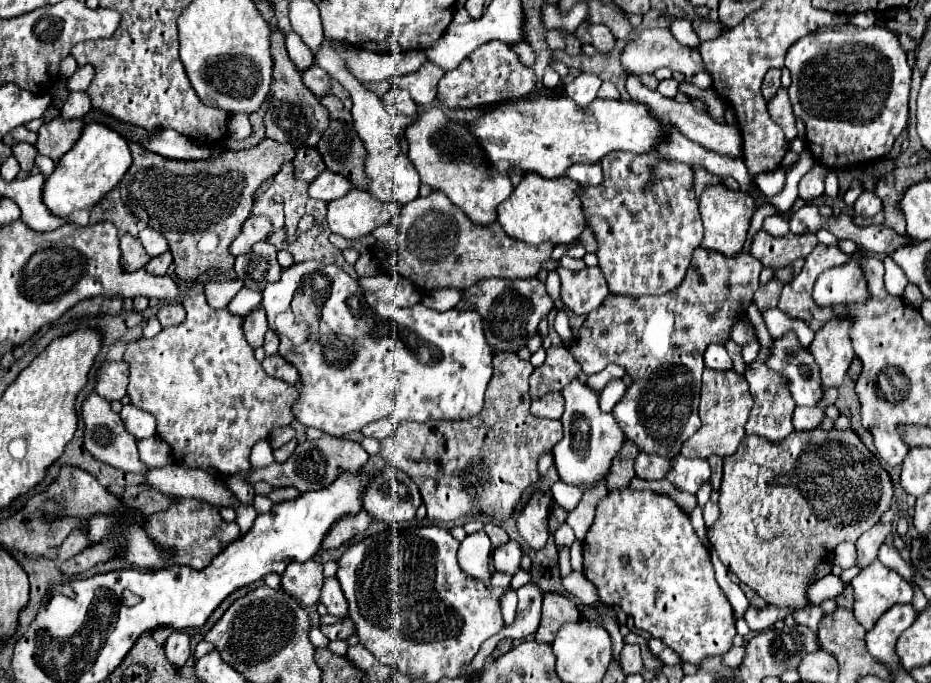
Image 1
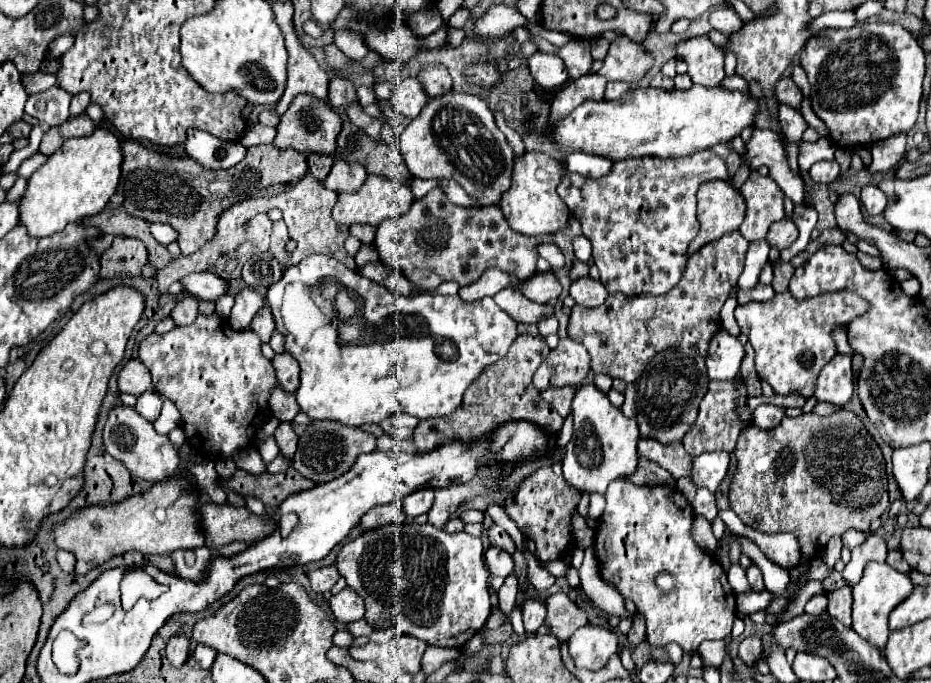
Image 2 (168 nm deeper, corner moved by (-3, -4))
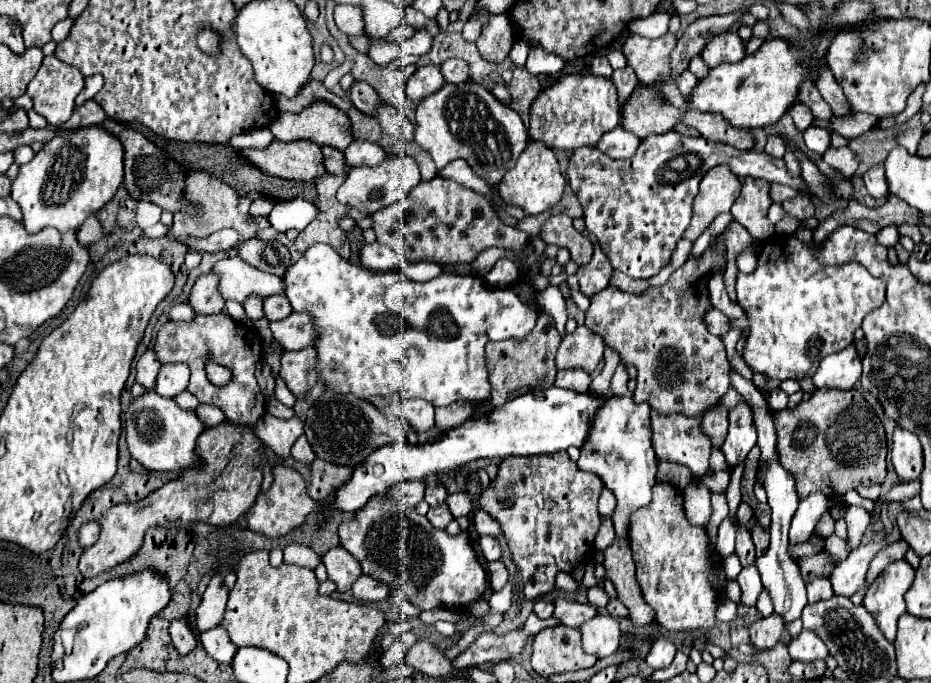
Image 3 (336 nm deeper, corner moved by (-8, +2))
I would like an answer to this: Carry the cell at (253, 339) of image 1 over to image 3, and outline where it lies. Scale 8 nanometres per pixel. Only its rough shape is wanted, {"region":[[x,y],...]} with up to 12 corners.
{"region":[[287,296],[265,298],[265,316],[269,322],[291,314]]}

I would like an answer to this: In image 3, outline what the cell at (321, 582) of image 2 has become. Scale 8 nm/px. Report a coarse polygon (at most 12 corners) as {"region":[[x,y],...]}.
{"region":[[343,546],[321,560],[339,592],[363,574],[359,562]]}

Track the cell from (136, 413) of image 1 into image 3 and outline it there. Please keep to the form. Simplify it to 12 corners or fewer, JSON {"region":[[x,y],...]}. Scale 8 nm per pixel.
{"region":[[165,364],[155,392],[175,398],[189,386],[187,364]]}

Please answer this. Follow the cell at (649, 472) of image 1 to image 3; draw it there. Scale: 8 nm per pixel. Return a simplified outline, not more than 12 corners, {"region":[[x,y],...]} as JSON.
{"region":[[651,412],[659,460],[707,472],[711,440],[699,416]]}

